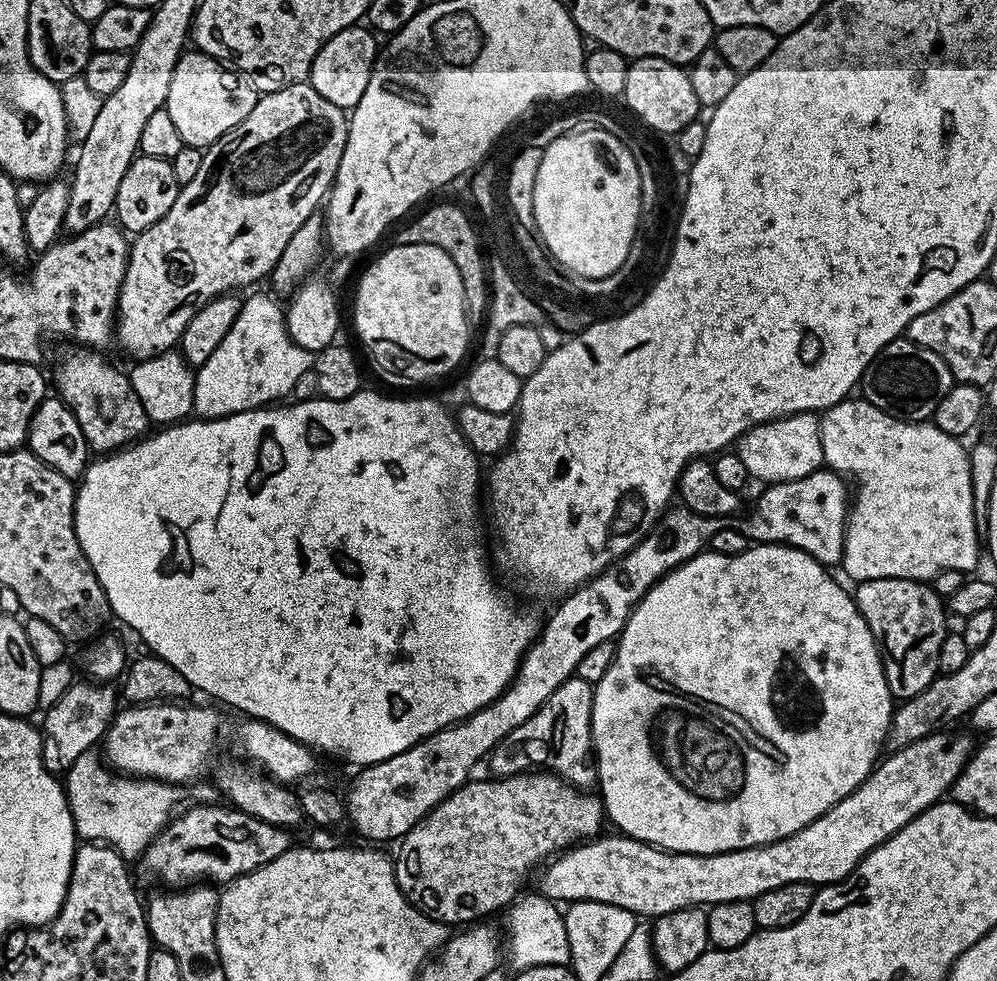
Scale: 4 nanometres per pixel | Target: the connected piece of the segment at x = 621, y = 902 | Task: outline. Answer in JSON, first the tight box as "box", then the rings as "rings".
{"box":[539,730,974,918],"rings":[[[948,730],[933,732],[926,738],[914,741],[910,746],[895,749],[889,760],[881,759],[872,773],[851,794],[826,810],[826,814],[814,818],[814,822],[802,826],[802,830],[781,840],[759,844],[753,848],[739,848],[703,856],[689,852],[666,852],[655,844],[647,844],[633,836],[601,834],[591,840],[573,844],[555,858],[549,859],[539,873],[539,895],[557,902],[589,900],[610,903],[611,906],[620,906],[635,913],[637,917],[655,918],[683,908],[729,904],[739,900],[751,902],[758,894],[766,894],[766,890],[778,890],[778,886],[786,886],[790,882],[813,886],[838,884],[863,862],[866,854],[870,854],[879,844],[902,830],[902,826],[906,826],[915,816],[937,803],[943,797],[940,795],[943,792],[945,795],[951,789],[952,783],[972,755],[974,743],[972,744],[968,736],[951,736],[950,733]]]}

